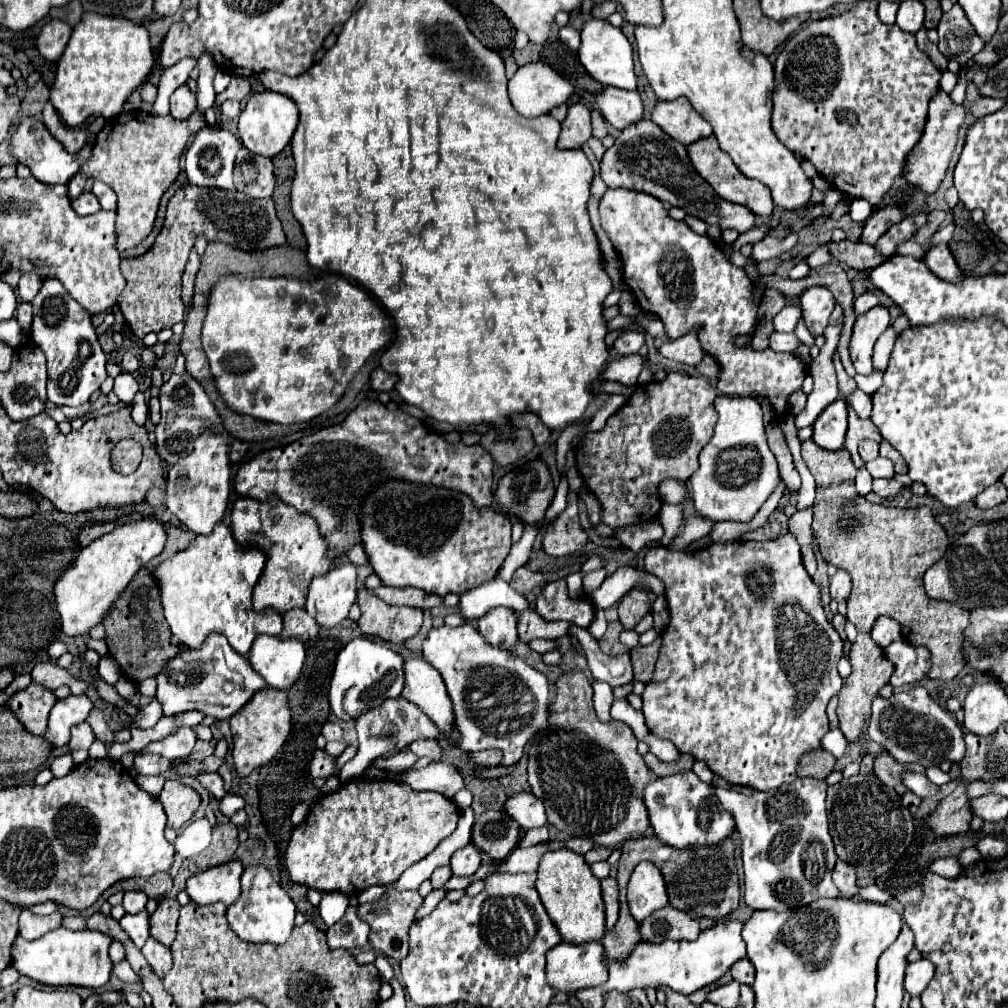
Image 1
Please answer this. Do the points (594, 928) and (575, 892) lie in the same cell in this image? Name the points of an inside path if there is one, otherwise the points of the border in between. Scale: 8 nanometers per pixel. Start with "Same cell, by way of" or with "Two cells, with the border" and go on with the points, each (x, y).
Same cell, by way of (588, 909)

